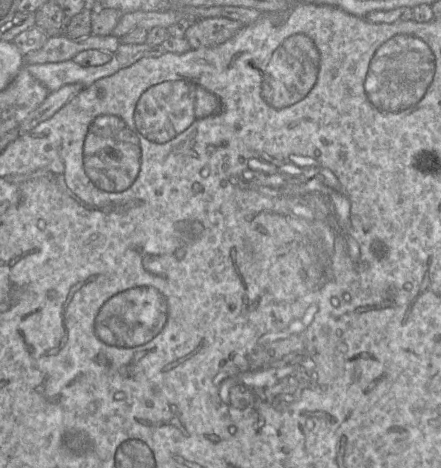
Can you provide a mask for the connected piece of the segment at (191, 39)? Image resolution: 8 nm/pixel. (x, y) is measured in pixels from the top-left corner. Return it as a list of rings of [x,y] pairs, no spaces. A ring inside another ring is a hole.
[[[222,17],[194,20],[184,38],[192,49],[218,46],[236,35],[244,25]]]

